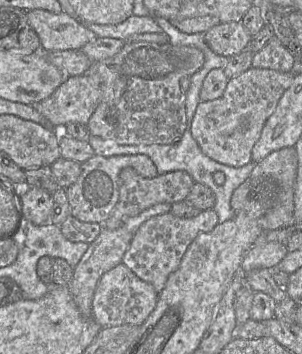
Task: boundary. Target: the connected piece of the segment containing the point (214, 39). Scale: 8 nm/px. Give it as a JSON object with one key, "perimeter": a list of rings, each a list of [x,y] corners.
{"perimeter":[[[240,21],[220,23],[206,31],[204,38],[214,53],[231,57],[248,49],[252,36]]]}

